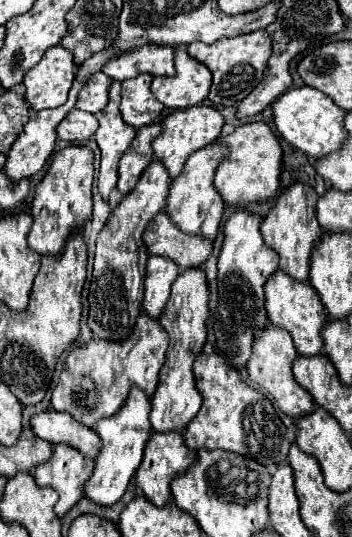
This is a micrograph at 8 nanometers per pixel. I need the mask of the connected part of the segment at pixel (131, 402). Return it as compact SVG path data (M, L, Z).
M131 387L129 397L123 403L123 407L115 415L99 421L97 433L103 441L103 447L101 447L99 457L95 459L95 471L85 485L85 495L93 499L95 503L113 505L123 497L131 477L141 465L145 445L151 437L151 423L147 419L149 411L151 411L151 397L147 397L147 393L141 391L139 387Z

